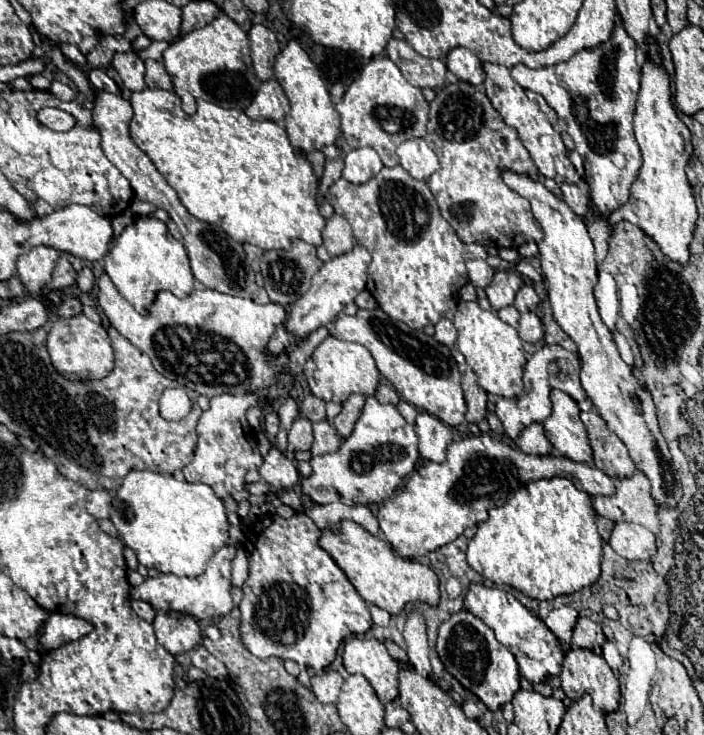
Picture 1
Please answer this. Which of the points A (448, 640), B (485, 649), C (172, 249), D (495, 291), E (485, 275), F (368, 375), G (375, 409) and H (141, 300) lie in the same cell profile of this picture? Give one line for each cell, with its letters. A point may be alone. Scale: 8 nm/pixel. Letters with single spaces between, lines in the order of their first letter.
A B
C H
D
E
F
G

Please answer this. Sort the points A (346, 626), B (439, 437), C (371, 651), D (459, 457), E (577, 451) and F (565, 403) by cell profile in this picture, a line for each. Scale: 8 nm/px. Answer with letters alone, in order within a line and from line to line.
A
B
C
D
E F

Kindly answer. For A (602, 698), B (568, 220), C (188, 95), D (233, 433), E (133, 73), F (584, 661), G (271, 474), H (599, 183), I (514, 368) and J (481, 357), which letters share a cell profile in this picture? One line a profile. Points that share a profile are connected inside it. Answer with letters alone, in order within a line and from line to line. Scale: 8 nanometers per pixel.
A F
B
C
D
E
G
H
I J

